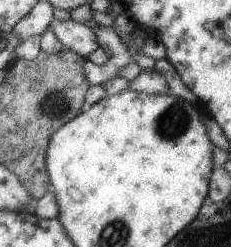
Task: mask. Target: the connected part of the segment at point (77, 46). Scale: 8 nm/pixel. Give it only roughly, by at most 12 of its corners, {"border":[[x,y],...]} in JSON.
{"border":[[53,18],[49,29],[86,59],[100,46],[93,29],[72,18]]}

